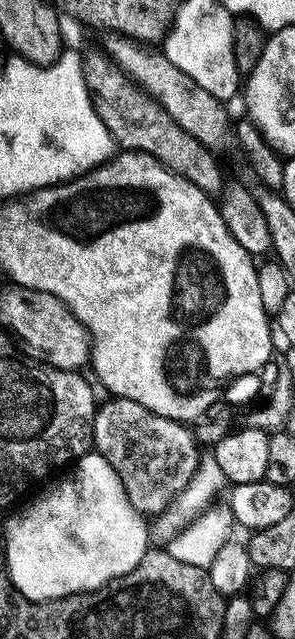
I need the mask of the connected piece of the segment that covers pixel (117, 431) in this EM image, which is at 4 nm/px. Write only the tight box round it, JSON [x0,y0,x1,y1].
[92,398,200,518]

